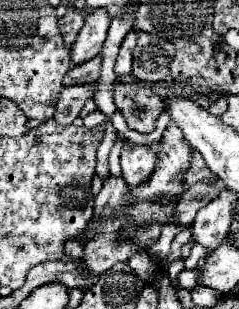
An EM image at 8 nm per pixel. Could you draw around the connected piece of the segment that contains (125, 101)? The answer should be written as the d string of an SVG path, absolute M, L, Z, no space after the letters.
M118 84L114 104L124 114L128 128L142 134L152 132L162 114L162 96L144 84Z

